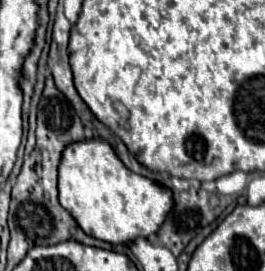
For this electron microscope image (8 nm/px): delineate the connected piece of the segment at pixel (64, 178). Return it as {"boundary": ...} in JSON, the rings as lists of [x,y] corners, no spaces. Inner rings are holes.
{"boundary":[[[93,138],[93,140],[79,140],[65,146],[59,162],[59,202],[75,218],[75,222],[81,226],[81,230],[87,236],[111,244],[127,244],[137,240],[139,236],[147,238],[157,232],[157,226],[161,226],[161,218],[165,218],[169,206],[173,206],[173,196],[169,188],[163,188],[153,180],[125,168],[125,164],[119,160],[115,150],[105,140]]]}

